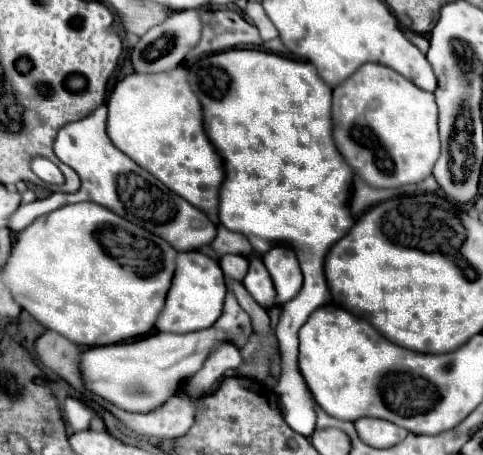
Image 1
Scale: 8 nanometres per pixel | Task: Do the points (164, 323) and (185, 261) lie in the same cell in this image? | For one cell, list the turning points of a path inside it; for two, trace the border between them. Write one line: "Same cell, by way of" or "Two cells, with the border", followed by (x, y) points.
Same cell, by way of (176, 292)

